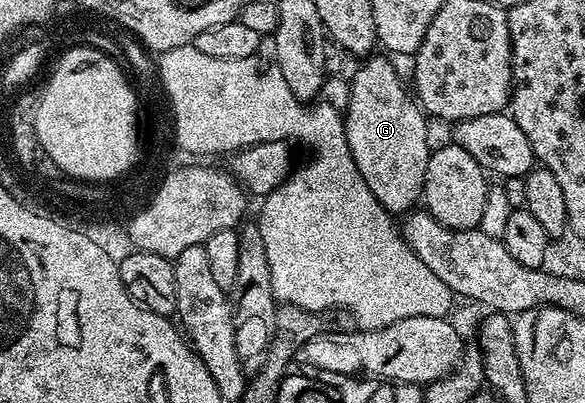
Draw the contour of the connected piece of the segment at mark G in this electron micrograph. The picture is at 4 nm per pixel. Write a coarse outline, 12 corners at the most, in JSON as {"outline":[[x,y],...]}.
{"outline":[[377,53],[351,75],[351,157],[379,205],[418,206],[427,116]]}

